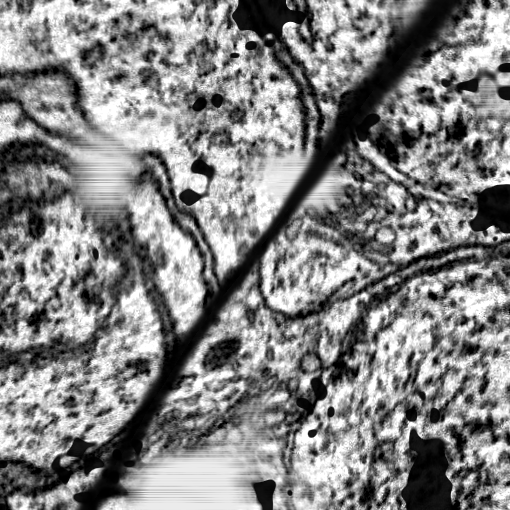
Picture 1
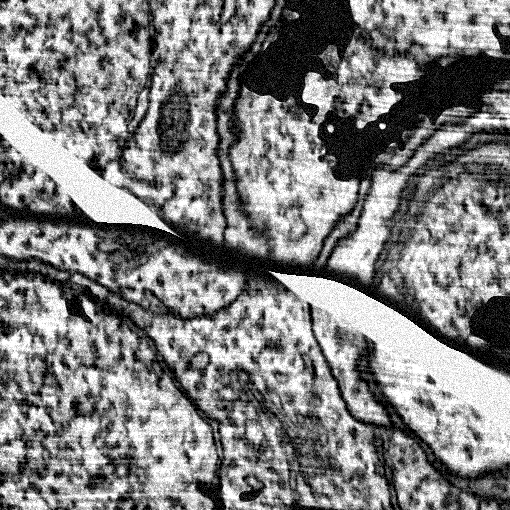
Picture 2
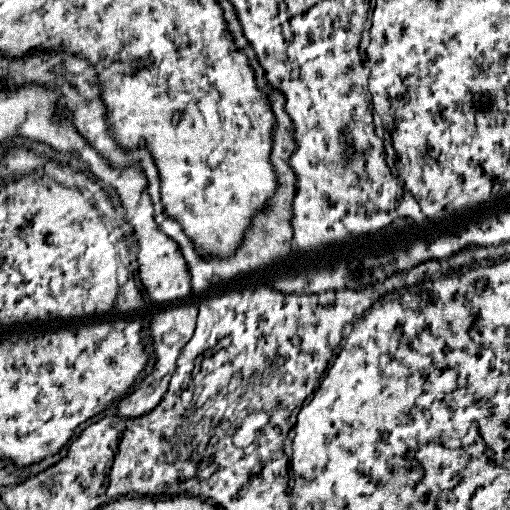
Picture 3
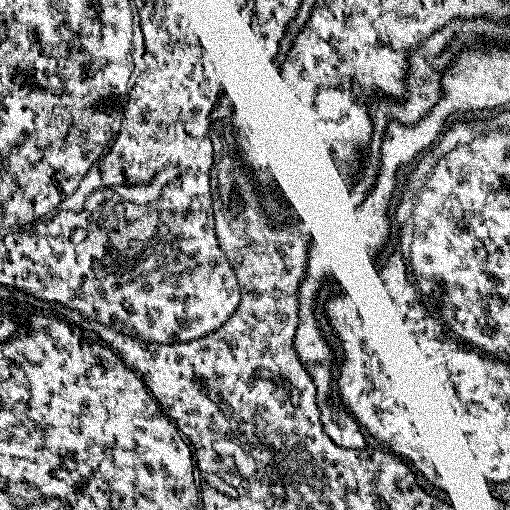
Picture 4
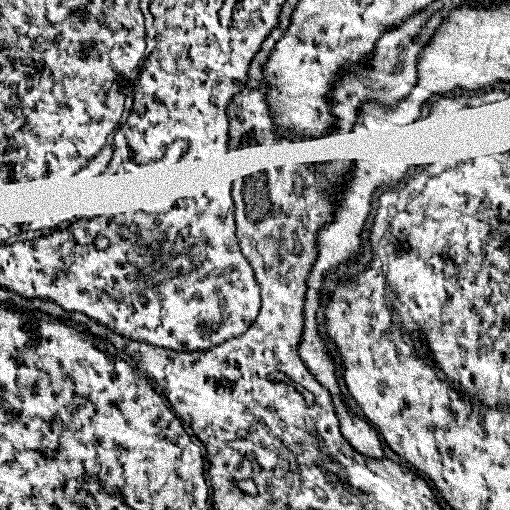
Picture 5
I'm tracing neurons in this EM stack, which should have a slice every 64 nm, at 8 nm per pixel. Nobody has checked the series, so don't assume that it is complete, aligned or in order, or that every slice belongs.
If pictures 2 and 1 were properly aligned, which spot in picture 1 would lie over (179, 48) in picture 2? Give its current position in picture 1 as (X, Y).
(357, 65)

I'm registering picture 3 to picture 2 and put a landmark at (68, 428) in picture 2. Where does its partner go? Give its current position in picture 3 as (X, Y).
(433, 406)

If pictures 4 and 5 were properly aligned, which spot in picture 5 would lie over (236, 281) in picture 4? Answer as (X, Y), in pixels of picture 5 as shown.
(255, 285)

